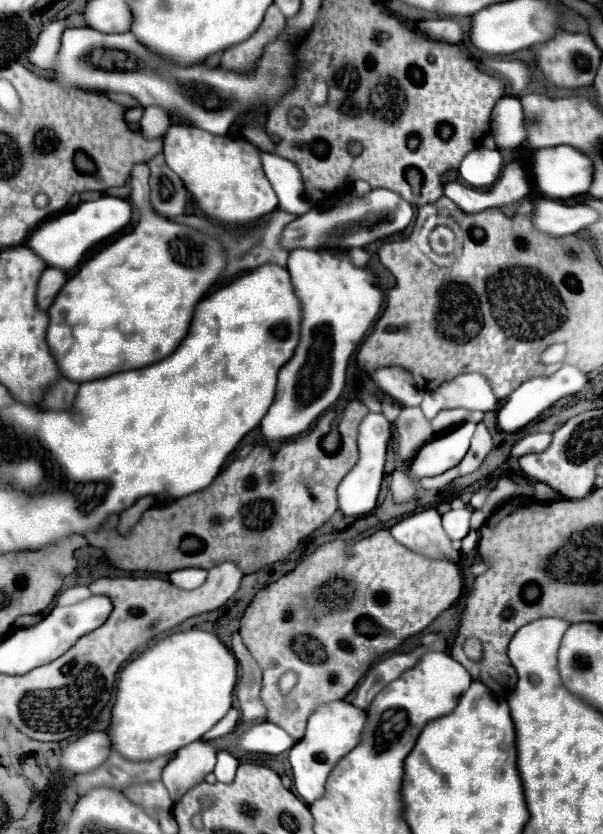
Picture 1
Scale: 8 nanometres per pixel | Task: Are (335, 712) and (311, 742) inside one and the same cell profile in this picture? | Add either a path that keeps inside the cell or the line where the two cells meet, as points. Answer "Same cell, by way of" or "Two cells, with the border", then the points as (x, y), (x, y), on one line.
Same cell, by way of (328, 730)

